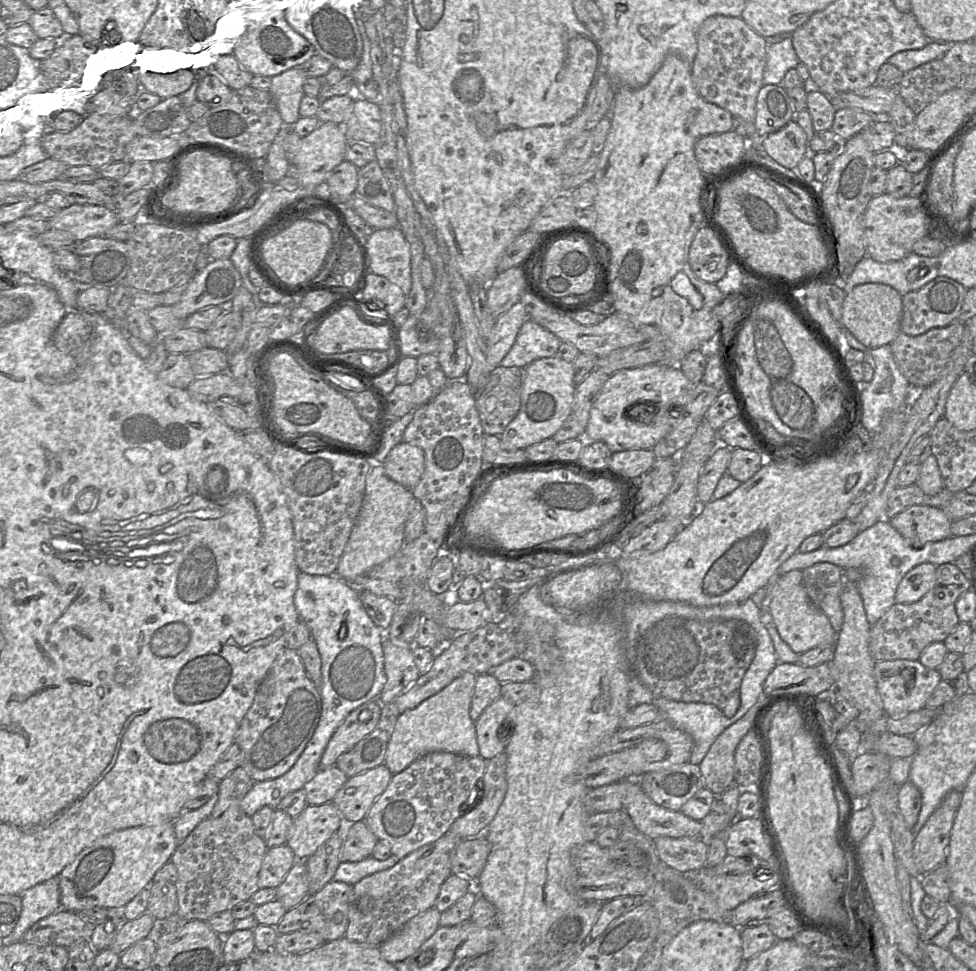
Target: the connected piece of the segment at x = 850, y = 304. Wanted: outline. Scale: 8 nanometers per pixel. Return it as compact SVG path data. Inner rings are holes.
M866 283L855 286L842 304L841 326L867 348L890 344L901 332L902 295L889 285Z

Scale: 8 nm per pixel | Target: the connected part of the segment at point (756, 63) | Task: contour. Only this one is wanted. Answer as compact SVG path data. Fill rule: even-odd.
M714 15L706 18L696 33L698 51L691 65L691 77L698 94L746 121L749 146L760 143L756 133L756 99L763 86L767 41L740 17Z

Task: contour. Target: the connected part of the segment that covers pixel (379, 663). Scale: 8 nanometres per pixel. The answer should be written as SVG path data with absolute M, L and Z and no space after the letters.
M300 571L294 605L300 619L306 623L321 656L320 721L304 751L286 773L275 779L255 782L244 796L240 807L249 817L264 806L276 809L285 796L303 789L321 768L321 757L339 726L357 707L378 698L386 683L382 646L386 631L369 617L355 586L337 575L310 575Z

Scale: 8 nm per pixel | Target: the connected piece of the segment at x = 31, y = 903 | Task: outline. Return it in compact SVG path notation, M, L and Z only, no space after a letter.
M59 875L31 887L20 896L22 911L7 942L21 941L32 925L61 908Z

